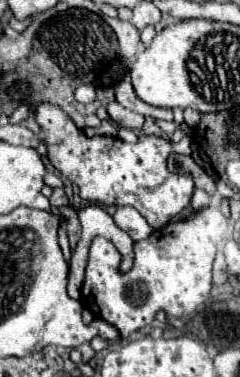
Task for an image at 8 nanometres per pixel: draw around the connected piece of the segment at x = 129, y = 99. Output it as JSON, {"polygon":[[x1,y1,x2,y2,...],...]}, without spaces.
{"polygon":[[128,75,116,84,115,98,116,101,118,101,120,105,124,105,126,109,136,111,136,113,140,113,140,115,150,115,150,117,154,117,154,119,164,119,166,115,168,115,168,119,170,119,170,113,172,113,170,109,158,109,158,107,152,107,152,105,142,103,142,101,136,97,136,93,134,93]]}

